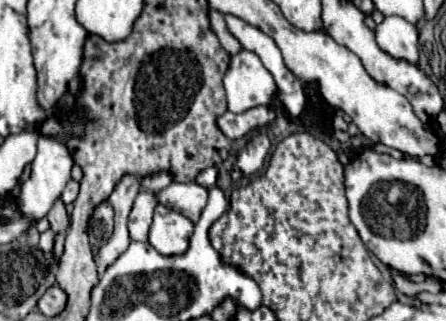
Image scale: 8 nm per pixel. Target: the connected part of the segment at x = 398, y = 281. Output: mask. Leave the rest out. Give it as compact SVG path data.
M396 276L396 278L394 278L394 284L396 284L396 288L398 288L402 294L412 296L412 298L414 298L416 294L420 294L420 292L424 292L424 290L426 290L426 286L424 286L424 284L410 282L410 280L402 278L402 276Z

